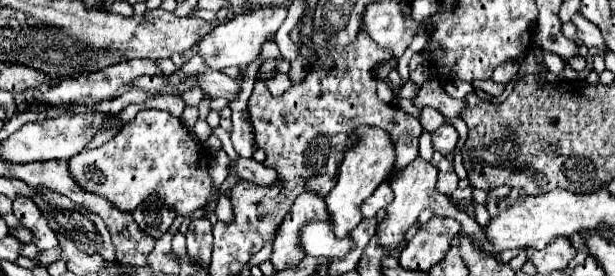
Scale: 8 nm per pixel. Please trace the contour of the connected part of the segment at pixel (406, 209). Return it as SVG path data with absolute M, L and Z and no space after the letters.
M417 155L415 161L411 161L407 167L397 169L397 171L393 173L389 185L391 185L391 189L393 189L393 193L395 193L395 199L393 199L391 205L387 205L387 219L385 219L385 221L379 225L379 229L377 229L379 245L387 249L387 255L399 245L399 241L401 241L403 235L405 235L405 231L417 221L417 217L419 217L419 213L421 213L423 209L431 209L431 211L438 216L453 218L461 223L461 229L465 234L474 237L476 240L485 239L483 228L474 219L469 217L469 215L459 211L459 209L453 205L453 201L449 201L447 195L441 195L441 193L437 191L437 187L435 187L435 181L437 181L437 169L435 169L429 161L425 161L421 155Z

